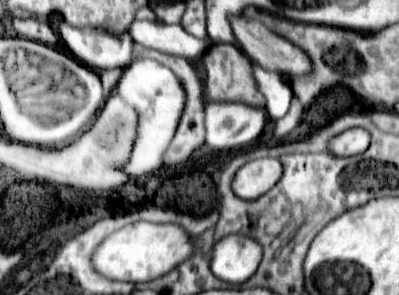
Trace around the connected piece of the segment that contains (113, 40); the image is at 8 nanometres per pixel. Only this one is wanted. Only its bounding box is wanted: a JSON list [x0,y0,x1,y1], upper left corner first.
[59,23,133,69]

